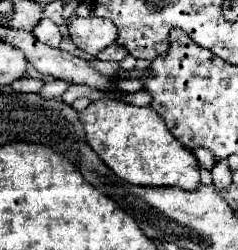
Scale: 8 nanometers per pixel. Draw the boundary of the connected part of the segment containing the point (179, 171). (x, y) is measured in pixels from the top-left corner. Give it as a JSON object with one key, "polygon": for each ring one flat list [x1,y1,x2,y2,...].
{"polygon":[[115,99,91,101,87,109,79,113,79,119,85,127,85,141,99,155,99,159,123,181,139,187,179,187,183,191,195,191,199,187,199,163,197,157,183,147,173,135,165,129,165,121,151,107,137,107]]}

